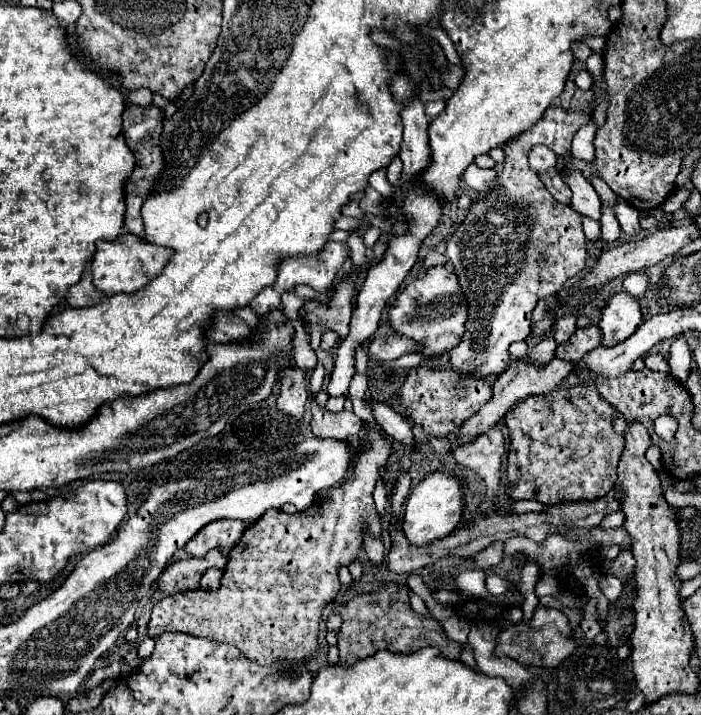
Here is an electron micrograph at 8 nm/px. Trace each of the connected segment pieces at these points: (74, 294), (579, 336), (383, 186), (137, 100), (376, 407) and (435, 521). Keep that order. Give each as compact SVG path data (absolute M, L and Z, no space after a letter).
M86 268L82 280L68 290L66 302L68 302L72 308L84 308L84 306L94 306L94 304L98 304L100 300L102 300L102 294L94 288L94 284L92 284L92 274L90 274L90 270Z
M596 326L578 328L565 345L558 346L556 357L565 361L580 362L585 354L600 345L600 338L602 336Z
M384 170L374 172L374 176L370 176L370 186L372 186L374 190L378 190L378 192L380 192L382 196L386 196L386 198L390 198L390 194L394 194L392 186L390 186L388 180L386 180L386 172L384 172Z
M138 88L138 90L130 90L128 92L128 100L132 104L140 104L140 106L150 106L152 104L152 92L148 88Z
M372 402L372 414L388 436L398 440L402 446L408 446L408 448L416 446L412 426L398 412L394 412L390 406L380 404L380 402Z
M438 470L426 474L424 480L412 490L412 494L406 500L402 530L406 532L408 540L416 546L424 546L430 544L432 540L444 538L450 532L454 532L462 522L462 508L464 508L462 498L464 498L464 478Z

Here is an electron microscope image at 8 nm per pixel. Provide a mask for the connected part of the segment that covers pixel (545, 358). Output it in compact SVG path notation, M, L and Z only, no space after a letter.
M550 336L550 338L542 338L534 348L528 350L528 362L540 362L540 364L546 364L554 358L554 350L556 350L556 340Z

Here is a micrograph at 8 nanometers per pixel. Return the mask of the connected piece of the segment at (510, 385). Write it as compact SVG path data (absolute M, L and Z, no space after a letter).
M518 360L512 362L510 368L508 368L504 374L500 374L498 380L494 382L494 386L492 386L494 396L490 398L490 402L486 402L486 404L478 410L478 414L472 416L472 418L460 428L460 444L466 444L466 442L474 440L478 434L484 434L484 432L488 432L490 428L494 428L496 422L500 422L500 420L506 416L506 412L508 412L512 406L516 406L518 402L522 402L526 396L530 396L530 394L550 394L550 392L554 392L574 370L576 370L576 364L568 362L568 368L564 368L564 374L542 374L540 368L528 368L526 364L522 364L522 362L518 362Z

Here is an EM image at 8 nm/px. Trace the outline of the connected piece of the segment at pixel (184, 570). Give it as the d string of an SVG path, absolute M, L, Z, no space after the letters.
M216 548L206 554L206 558L186 558L170 564L164 572L162 578L158 578L156 588L164 594L176 594L176 592L186 592L186 590L198 590L200 576L206 568L226 566L226 556L222 556Z

